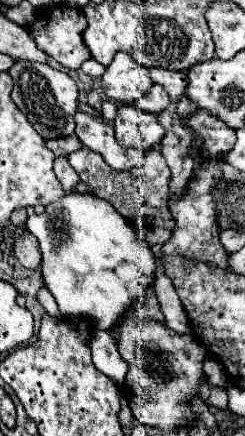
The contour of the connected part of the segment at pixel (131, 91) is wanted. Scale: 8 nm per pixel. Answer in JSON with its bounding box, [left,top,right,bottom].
[101,53,153,103]

